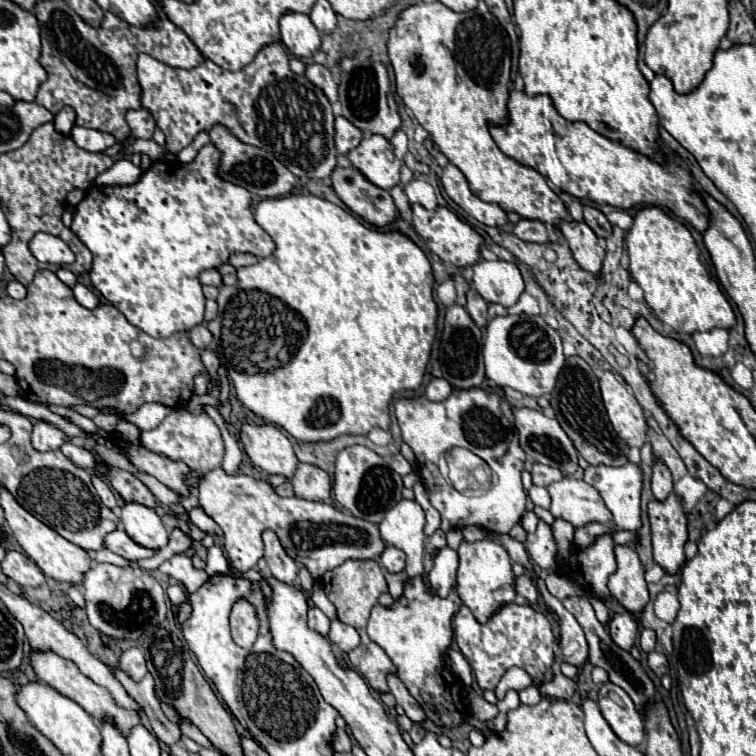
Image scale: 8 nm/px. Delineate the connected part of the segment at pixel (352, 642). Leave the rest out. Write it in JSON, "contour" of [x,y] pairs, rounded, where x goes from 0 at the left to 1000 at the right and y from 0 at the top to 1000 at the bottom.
{"contour":[[[448,819],[438,821],[438,832],[433,837],[433,845],[454,864],[462,864],[464,858],[470,858],[475,853],[475,840],[464,827],[451,824]]]}

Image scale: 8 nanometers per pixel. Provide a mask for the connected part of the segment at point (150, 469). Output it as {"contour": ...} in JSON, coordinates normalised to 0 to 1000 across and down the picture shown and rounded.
{"contour":[[[179,586],[171,591],[168,604],[171,604],[171,610],[173,610],[181,620],[187,620],[187,623],[192,623],[192,626],[208,631],[216,642],[221,642],[224,647],[231,647],[231,649],[237,649],[242,657],[247,657],[250,644],[245,644],[242,631],[247,628],[250,620],[247,620],[242,612],[224,610],[224,607],[205,602],[205,599],[200,599],[200,597],[194,597],[192,591],[179,589]]]}

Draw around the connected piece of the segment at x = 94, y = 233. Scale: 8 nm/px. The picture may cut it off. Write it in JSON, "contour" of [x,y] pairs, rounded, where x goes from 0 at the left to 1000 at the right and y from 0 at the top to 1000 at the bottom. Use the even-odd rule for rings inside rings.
{"contour":[[[276,189],[271,194],[266,194],[266,200],[261,202],[258,213],[245,218],[245,216],[237,216],[237,213],[210,213],[205,218],[200,218],[181,242],[176,245],[168,245],[168,247],[123,247],[112,255],[112,263],[102,271],[99,276],[99,287],[97,287],[97,298],[94,298],[94,306],[104,313],[104,319],[120,332],[123,337],[123,351],[120,351],[120,358],[118,358],[118,369],[120,369],[120,377],[126,382],[131,382],[131,388],[152,401],[152,406],[168,419],[171,427],[176,427],[179,433],[189,435],[192,440],[197,440],[200,446],[224,446],[226,440],[234,440],[234,438],[250,438],[253,433],[269,427],[269,411],[271,411],[271,393],[269,393],[269,385],[266,385],[266,377],[263,377],[263,361],[271,358],[271,356],[284,356],[295,348],[300,348],[303,337],[306,335],[332,335],[332,337],[340,337],[340,340],[353,340],[364,332],[364,321],[358,319],[358,313],[340,298],[335,282],[332,282],[332,255],[321,247],[313,247],[313,245],[306,245],[295,237],[290,237],[284,231],[284,224],[287,224],[287,213],[290,213],[290,200]]]}

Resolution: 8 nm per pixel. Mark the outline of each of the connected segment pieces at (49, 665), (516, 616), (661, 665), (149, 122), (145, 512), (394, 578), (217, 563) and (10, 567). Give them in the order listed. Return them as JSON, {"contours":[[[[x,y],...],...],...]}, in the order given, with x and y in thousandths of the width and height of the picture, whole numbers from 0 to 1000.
{"contours":[[[[44,861],[44,866],[41,866],[41,880],[44,880],[52,901],[57,901],[60,906],[67,906],[73,914],[78,914],[78,917],[83,917],[86,922],[91,922],[91,925],[97,925],[99,930],[104,930],[126,954],[152,959],[152,962],[163,970],[163,975],[171,975],[173,964],[187,956],[184,940],[157,938],[157,933],[152,933],[152,925],[147,922],[147,917],[144,917],[139,909],[123,903],[118,896],[112,896],[97,874],[89,874],[89,872],[73,866],[73,864],[67,864],[67,861],[60,861],[60,864]]],[[[610,800],[599,821],[599,835],[602,848],[615,872],[620,874],[636,911],[655,911],[660,898],[676,882],[694,885],[705,896],[708,906],[713,906],[718,890],[726,888],[729,877],[734,874],[734,843],[729,837],[729,827],[718,811],[708,808],[700,800],[668,800],[642,827],[631,824],[626,811],[615,800]]],[[[861,861],[861,864],[856,866],[856,877],[858,877],[858,882],[864,885],[864,890],[866,890],[869,896],[880,893],[882,885],[885,885],[885,880],[882,880],[882,869],[874,866],[874,864],[869,864],[869,861]]],[[[181,144],[168,149],[168,163],[173,168],[173,179],[179,184],[200,184],[205,173],[205,160],[194,144]]],[[[165,665],[157,676],[160,692],[165,697],[165,705],[181,718],[194,726],[213,726],[224,716],[224,705],[216,697],[208,679],[197,671]]],[[[509,758],[509,766],[512,766],[512,771],[515,771],[515,784],[517,784],[517,790],[520,792],[528,792],[528,790],[533,790],[533,771],[536,771],[536,766],[538,766],[538,761],[536,758]]],[[[282,721],[276,726],[276,734],[274,734],[274,750],[271,750],[274,761],[298,761],[303,755],[303,747],[300,742],[295,739],[295,731],[287,721]]],[[[12,729],[7,734],[1,745],[1,755],[12,766],[22,769],[28,776],[49,776],[60,771],[57,755],[44,742],[38,742],[33,731],[25,731],[25,729]]]]}

